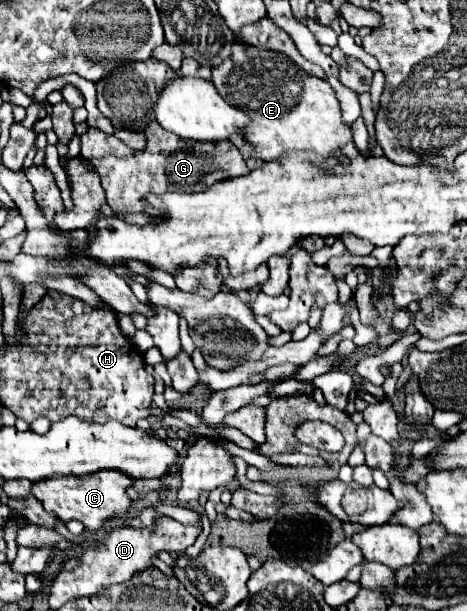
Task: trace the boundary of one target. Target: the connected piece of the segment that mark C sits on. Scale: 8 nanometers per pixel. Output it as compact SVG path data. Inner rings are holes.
M104 469L100 473L92 473L90 477L52 477L52 481L36 481L32 483L32 495L40 499L46 511L60 517L64 523L70 519L82 521L86 529L96 531L112 517L126 517L130 511L132 499L128 497L126 489L132 483L130 477L124 473L112 473Z

